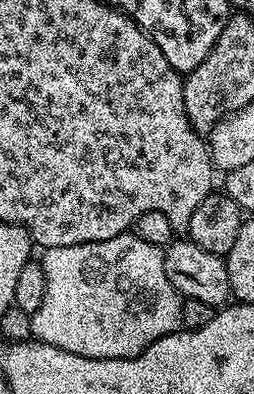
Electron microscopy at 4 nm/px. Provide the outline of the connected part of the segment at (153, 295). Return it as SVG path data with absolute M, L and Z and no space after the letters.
M130 231L122 232L117 238L109 238L101 242L85 242L77 246L57 246L56 248L46 249L42 253L41 263L45 270L45 298L41 301L41 306L31 313L31 334L34 339L49 346L57 346L69 354L81 354L85 358L97 358L98 360L124 360L133 358L141 354L157 338L165 338L170 332L180 331L181 328L181 310L183 309L183 300L179 291L169 282L169 274L165 274L164 249L158 244L150 244L132 234Z

